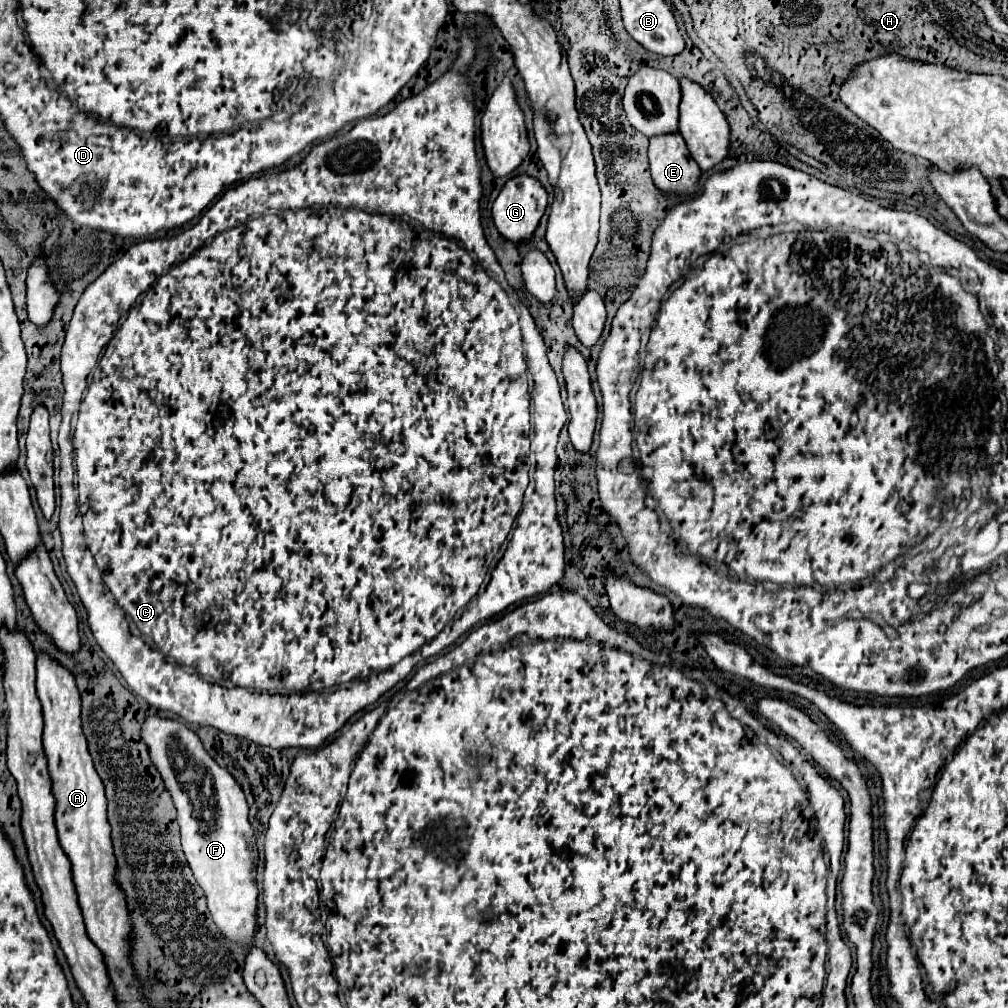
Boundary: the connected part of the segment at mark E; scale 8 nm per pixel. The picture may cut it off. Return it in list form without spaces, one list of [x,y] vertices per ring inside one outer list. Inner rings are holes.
[[[681,134],[651,138],[649,164],[655,188],[665,196],[691,196],[699,192],[701,170],[689,156]]]

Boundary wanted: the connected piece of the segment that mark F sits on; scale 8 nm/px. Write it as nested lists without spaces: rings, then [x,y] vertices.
[[[147,716],[141,724],[141,740],[145,742],[151,762],[161,774],[165,788],[169,790],[173,804],[177,808],[177,822],[181,828],[181,844],[187,856],[187,862],[193,870],[195,880],[205,890],[209,912],[217,924],[217,928],[229,940],[253,940],[257,928],[257,846],[255,836],[251,834],[251,824],[247,820],[247,800],[241,786],[233,780],[233,776],[221,768],[203,748],[199,736],[187,728],[183,722],[167,720],[159,716]]]

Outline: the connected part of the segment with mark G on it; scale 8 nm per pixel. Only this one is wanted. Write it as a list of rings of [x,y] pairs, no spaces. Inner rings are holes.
[[[521,174],[521,176],[511,178],[503,186],[501,194],[497,196],[497,200],[493,204],[493,222],[495,222],[499,234],[505,240],[515,242],[515,244],[529,242],[533,238],[533,232],[539,226],[541,216],[545,214],[545,208],[547,208],[547,192],[545,192],[545,188],[535,178]]]

